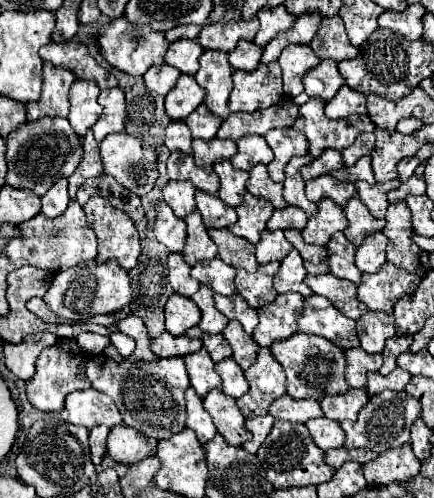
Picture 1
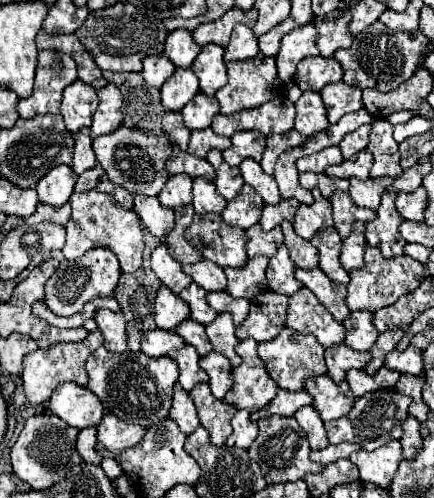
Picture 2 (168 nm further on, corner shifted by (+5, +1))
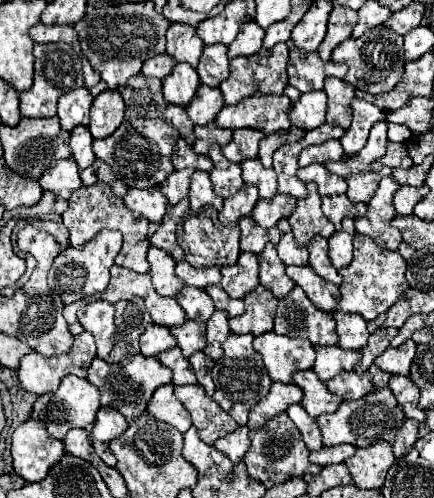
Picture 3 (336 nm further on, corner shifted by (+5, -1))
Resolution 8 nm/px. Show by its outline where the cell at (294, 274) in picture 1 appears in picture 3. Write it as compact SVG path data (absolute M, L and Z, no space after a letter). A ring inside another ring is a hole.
M266 244L264 252L260 254L260 284L270 288L270 292L274 292L278 298L284 298L294 288L294 282L286 276L286 266L278 258L274 244Z

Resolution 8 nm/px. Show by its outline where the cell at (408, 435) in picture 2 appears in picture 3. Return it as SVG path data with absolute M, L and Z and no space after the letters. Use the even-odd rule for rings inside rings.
M404 420L402 428L400 428L400 432L398 432L398 436L396 436L394 444L392 444L394 456L396 458L404 456L414 446L416 440L418 440L418 422L416 420Z

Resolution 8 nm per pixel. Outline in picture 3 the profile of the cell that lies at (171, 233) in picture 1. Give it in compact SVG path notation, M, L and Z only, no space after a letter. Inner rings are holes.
M130 188L124 198L124 204L128 210L146 218L152 224L160 224L168 208L168 200L166 196L162 196L158 188L150 188L150 190Z

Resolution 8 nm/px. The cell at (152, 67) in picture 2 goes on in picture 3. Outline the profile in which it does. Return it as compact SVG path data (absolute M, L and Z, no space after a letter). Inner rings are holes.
M158 54L158 56L150 58L150 60L146 60L146 64L142 66L142 74L148 76L148 78L162 80L162 78L166 78L174 70L174 66L176 66L176 60L172 56Z

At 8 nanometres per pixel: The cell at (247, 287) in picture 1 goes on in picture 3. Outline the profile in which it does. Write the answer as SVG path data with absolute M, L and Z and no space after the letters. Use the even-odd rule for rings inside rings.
M242 252L234 266L222 266L222 282L220 286L232 298L244 298L260 284L260 262L252 252Z

